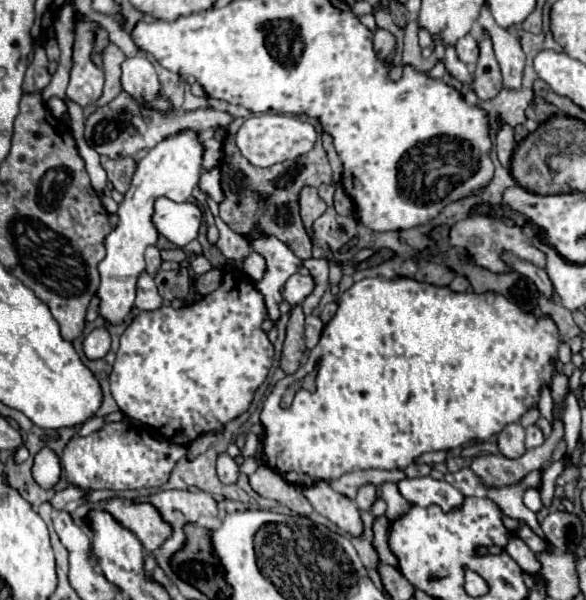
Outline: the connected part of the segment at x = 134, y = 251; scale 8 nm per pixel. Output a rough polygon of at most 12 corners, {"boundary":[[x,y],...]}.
{"boundary":[[184,131],[138,163],[104,239],[98,313],[134,307],[144,251],[158,241],[156,199],[188,201],[202,145]]}

